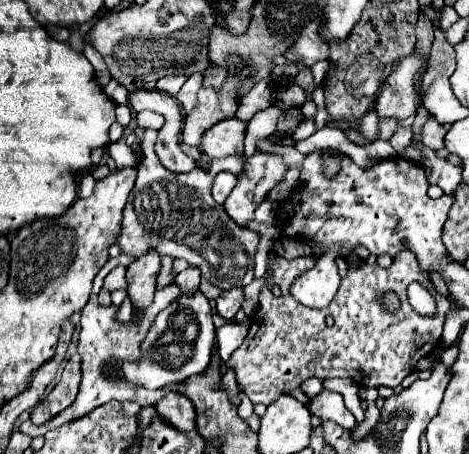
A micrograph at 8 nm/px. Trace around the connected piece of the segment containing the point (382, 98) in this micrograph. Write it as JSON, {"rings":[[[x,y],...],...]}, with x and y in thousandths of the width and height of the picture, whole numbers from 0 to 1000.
{"rings":[[[870,121],[866,130],[849,134],[832,170],[819,178],[802,222],[797,244],[806,262],[844,262],[861,267],[866,258],[883,253],[887,231],[896,227],[896,209],[883,200],[883,165],[900,148],[913,126]]]}

